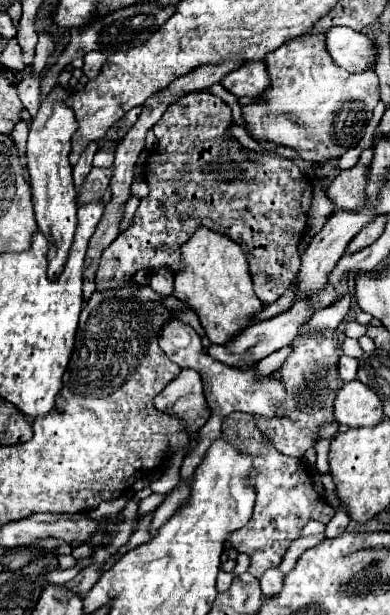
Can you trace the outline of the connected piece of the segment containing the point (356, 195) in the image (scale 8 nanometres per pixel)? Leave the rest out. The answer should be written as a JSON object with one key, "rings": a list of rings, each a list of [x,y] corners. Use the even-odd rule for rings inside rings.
{"rings":[[[374,146],[360,154],[360,160],[354,168],[342,170],[326,190],[328,200],[334,204],[334,212],[340,210],[360,210],[366,202],[366,178],[368,168],[374,158]]]}

